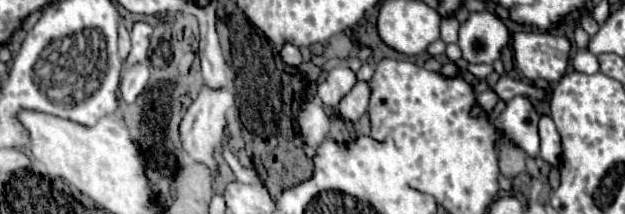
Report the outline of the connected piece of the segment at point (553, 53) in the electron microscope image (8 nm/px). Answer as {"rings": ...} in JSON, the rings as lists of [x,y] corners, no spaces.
{"rings":[[[514,32],[512,34],[512,52],[514,62],[520,68],[520,72],[528,80],[548,80],[558,82],[568,68],[568,56],[570,56],[570,40],[566,36],[552,36],[552,34],[540,34],[540,32]]]}

